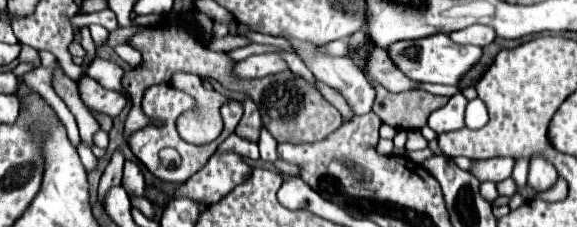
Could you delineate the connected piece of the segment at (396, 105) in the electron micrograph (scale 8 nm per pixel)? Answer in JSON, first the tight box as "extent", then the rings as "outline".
{"extent":[373,83,449,129],"outline":[[[373,83],[377,89],[377,99],[373,105],[373,113],[379,115],[379,119],[395,129],[421,129],[427,125],[427,115],[433,113],[433,109],[443,107],[449,97],[431,95],[425,91],[413,93],[391,93],[385,87]]]}

